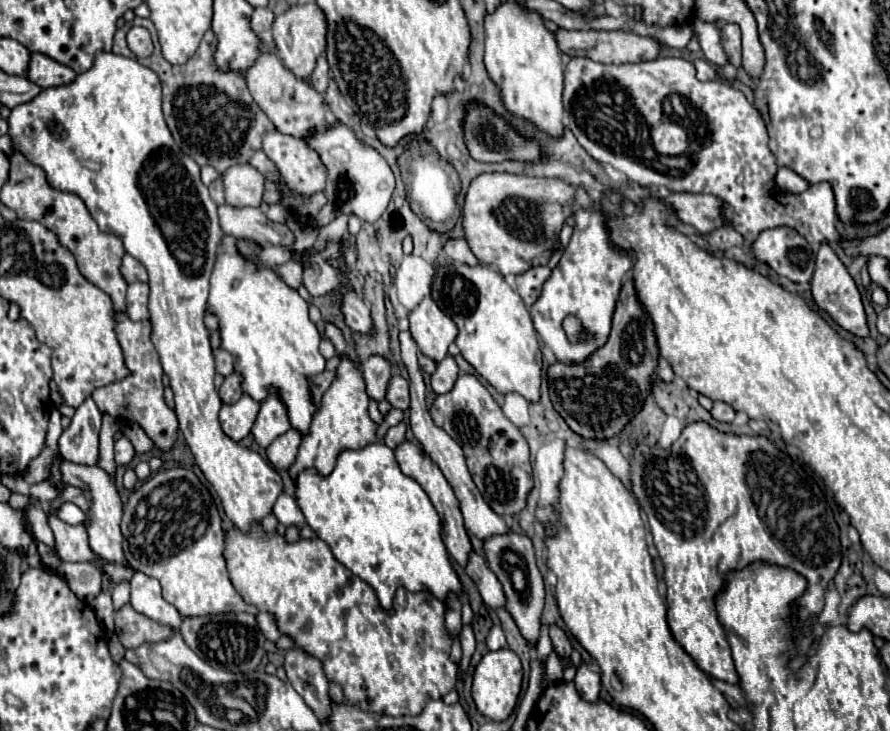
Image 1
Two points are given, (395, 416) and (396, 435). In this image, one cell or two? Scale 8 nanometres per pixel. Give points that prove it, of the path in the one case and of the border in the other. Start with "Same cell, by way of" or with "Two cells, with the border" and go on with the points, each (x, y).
Two cells, with the border (382, 441), (382, 439), (385, 437), (385, 434), (393, 426), (396, 426), (397, 424), (399, 424), (399, 422), (403, 421)

